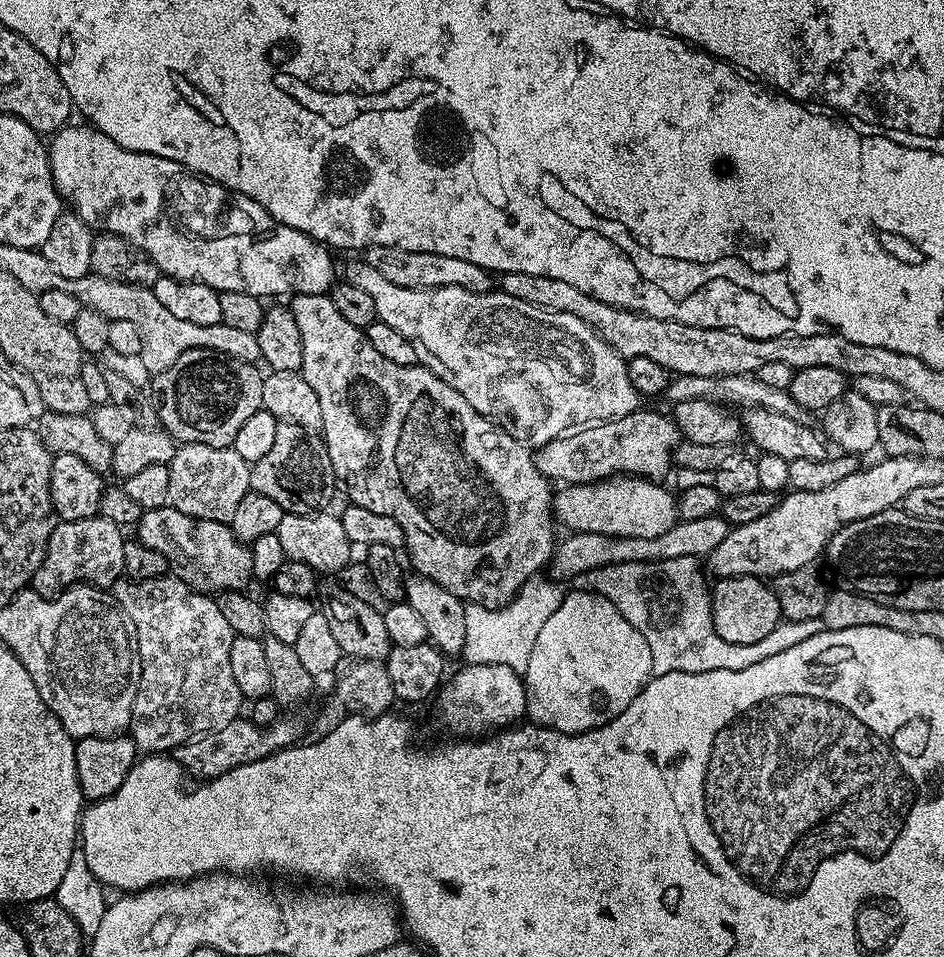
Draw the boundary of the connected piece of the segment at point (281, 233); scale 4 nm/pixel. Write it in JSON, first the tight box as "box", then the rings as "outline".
{"box":[48,122,338,298],"outline":[[[72,122],[61,128],[59,132],[51,137],[48,144],[50,170],[56,183],[56,189],[60,191],[61,197],[67,203],[68,200],[72,203],[71,211],[83,218],[89,228],[97,233],[113,232],[116,236],[126,238],[135,248],[140,248],[144,251],[159,266],[163,275],[173,276],[179,280],[193,280],[199,284],[215,288],[219,293],[238,290],[238,294],[254,294],[261,298],[269,298],[268,296],[285,296],[285,298],[288,298],[293,294],[301,296],[302,294],[318,294],[319,292],[327,293],[332,285],[337,283],[338,268],[332,265],[333,253],[325,245],[318,240],[312,240],[306,234],[302,234],[290,226],[279,224],[261,204],[255,204],[249,196],[232,192],[226,186],[215,184],[213,180],[206,180],[203,176],[189,172],[188,169],[182,167],[178,162],[170,162],[170,158],[158,158],[154,154],[142,154],[134,150],[126,150],[122,146],[118,146],[118,142],[114,142],[114,138],[102,134],[87,123],[76,123]]]}

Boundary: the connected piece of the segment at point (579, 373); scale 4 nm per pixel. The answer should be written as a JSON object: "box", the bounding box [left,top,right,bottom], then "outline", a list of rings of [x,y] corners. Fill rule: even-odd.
{"box":[342,258,642,446],"outline":[[[356,258],[356,260],[350,261],[345,268],[342,268],[342,280],[343,283],[358,286],[362,290],[366,290],[366,294],[370,294],[378,319],[386,322],[386,326],[398,330],[398,334],[402,334],[410,341],[410,346],[414,346],[417,361],[423,367],[430,369],[438,378],[442,378],[442,382],[446,382],[454,390],[458,390],[458,394],[462,394],[462,398],[466,398],[466,402],[470,402],[470,406],[474,406],[474,410],[478,414],[482,414],[487,420],[498,425],[503,432],[510,433],[518,442],[529,446],[554,442],[558,438],[573,436],[580,429],[590,428],[593,424],[604,424],[608,420],[622,418],[641,407],[642,398],[634,390],[633,383],[630,382],[625,357],[619,356],[590,325],[582,322],[582,318],[574,318],[574,314],[542,310],[538,306],[530,306],[530,302],[518,302],[518,298],[510,298],[510,294],[499,290],[471,292],[454,286],[446,286],[445,288],[394,286],[394,282],[386,282],[386,278],[382,278],[382,274],[378,274],[378,270],[374,270],[374,266],[370,266],[362,258]]]}

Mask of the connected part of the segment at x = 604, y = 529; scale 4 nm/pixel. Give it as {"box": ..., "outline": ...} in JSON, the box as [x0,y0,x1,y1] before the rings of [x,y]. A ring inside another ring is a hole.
{"box":[552,476,678,538],"outline":[[[623,476],[594,484],[570,484],[552,497],[555,519],[568,527],[569,533],[593,532],[603,536],[658,538],[678,522],[678,500],[664,489],[663,483]]]}

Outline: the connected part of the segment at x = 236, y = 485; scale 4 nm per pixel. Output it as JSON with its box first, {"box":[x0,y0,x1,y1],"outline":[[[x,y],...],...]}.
{"box":[167,444,252,524],"outline":[[[180,444],[167,466],[170,470],[169,505],[182,510],[182,514],[190,514],[195,520],[228,524],[234,518],[234,510],[238,510],[238,502],[246,498],[252,487],[251,467],[242,458],[238,458],[232,447]]]}

